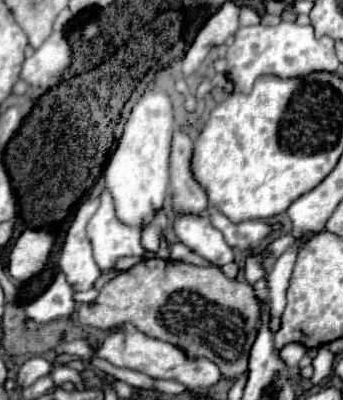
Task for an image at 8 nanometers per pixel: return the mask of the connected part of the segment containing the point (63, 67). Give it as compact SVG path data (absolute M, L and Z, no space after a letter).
M53 33L23 65L23 71L21 71L21 79L25 79L27 83L35 85L35 87L43 87L43 89L49 89L53 87L55 83L59 83L61 75L65 71L69 71L71 67L71 47L65 39L63 33Z

